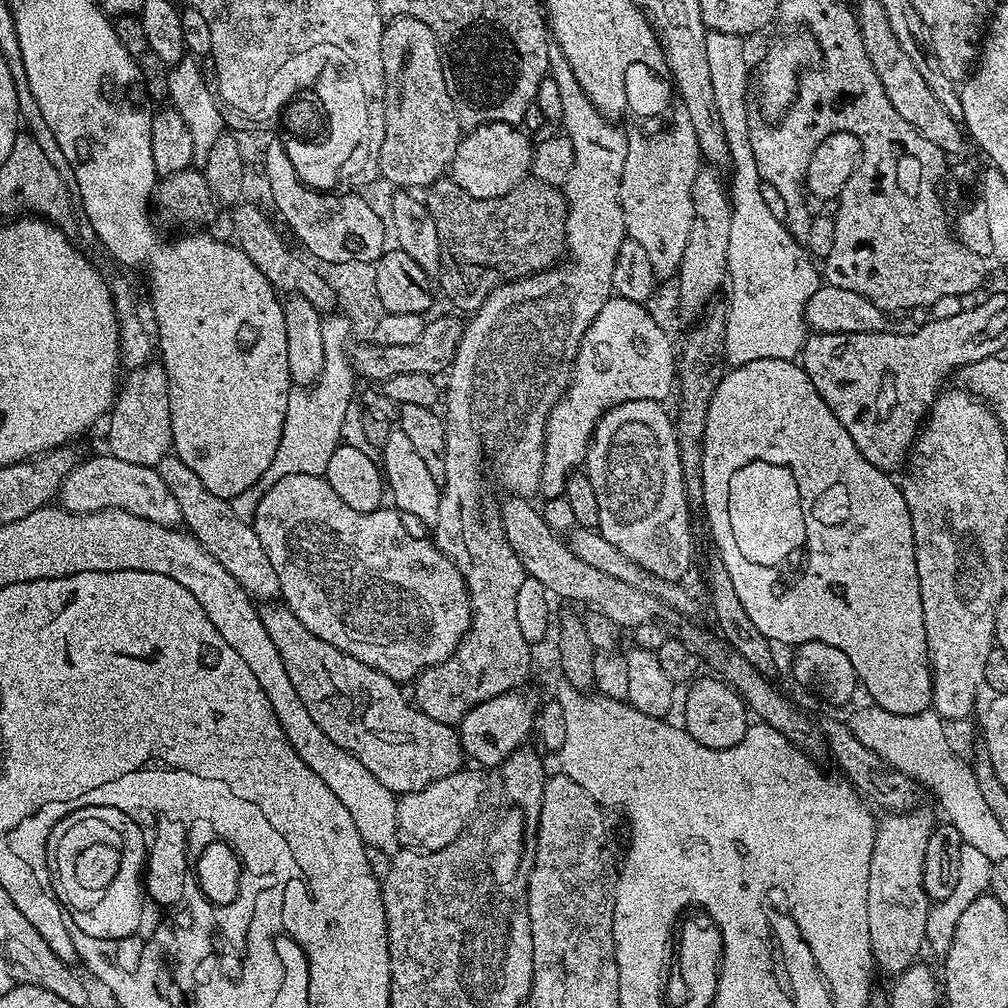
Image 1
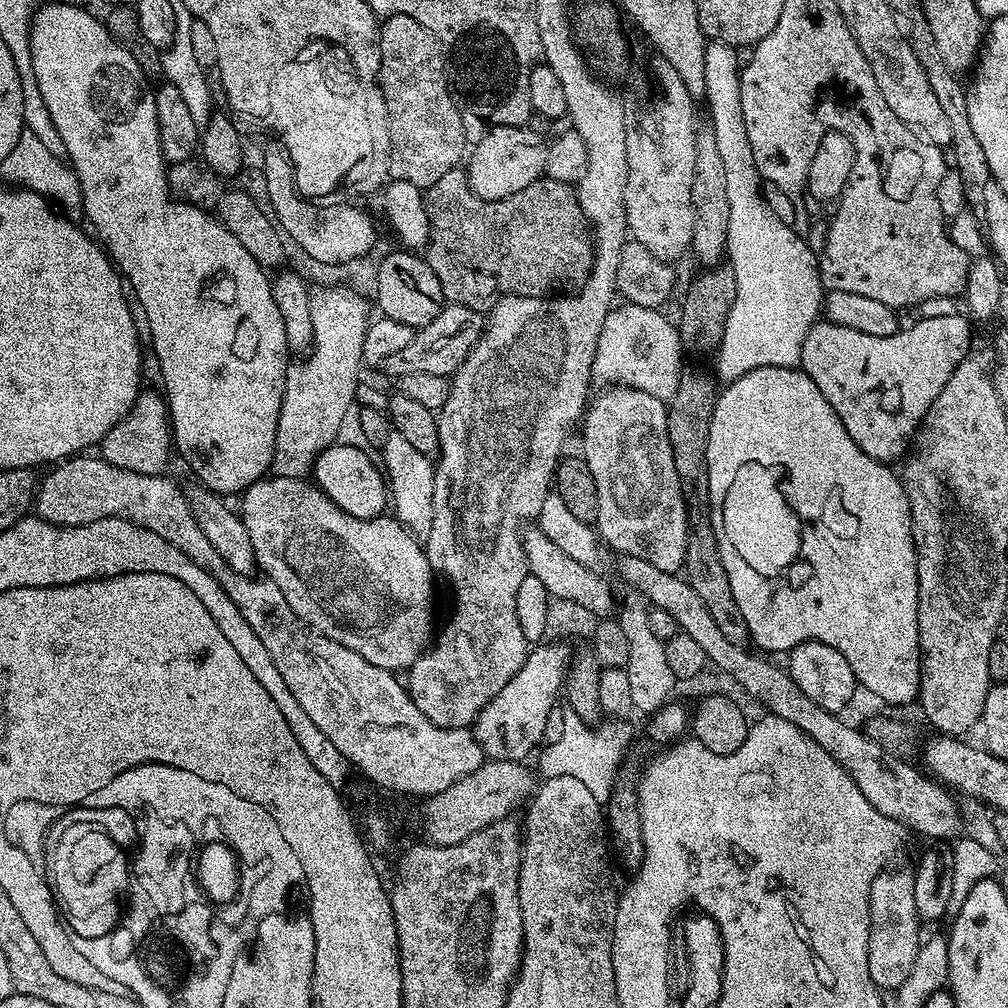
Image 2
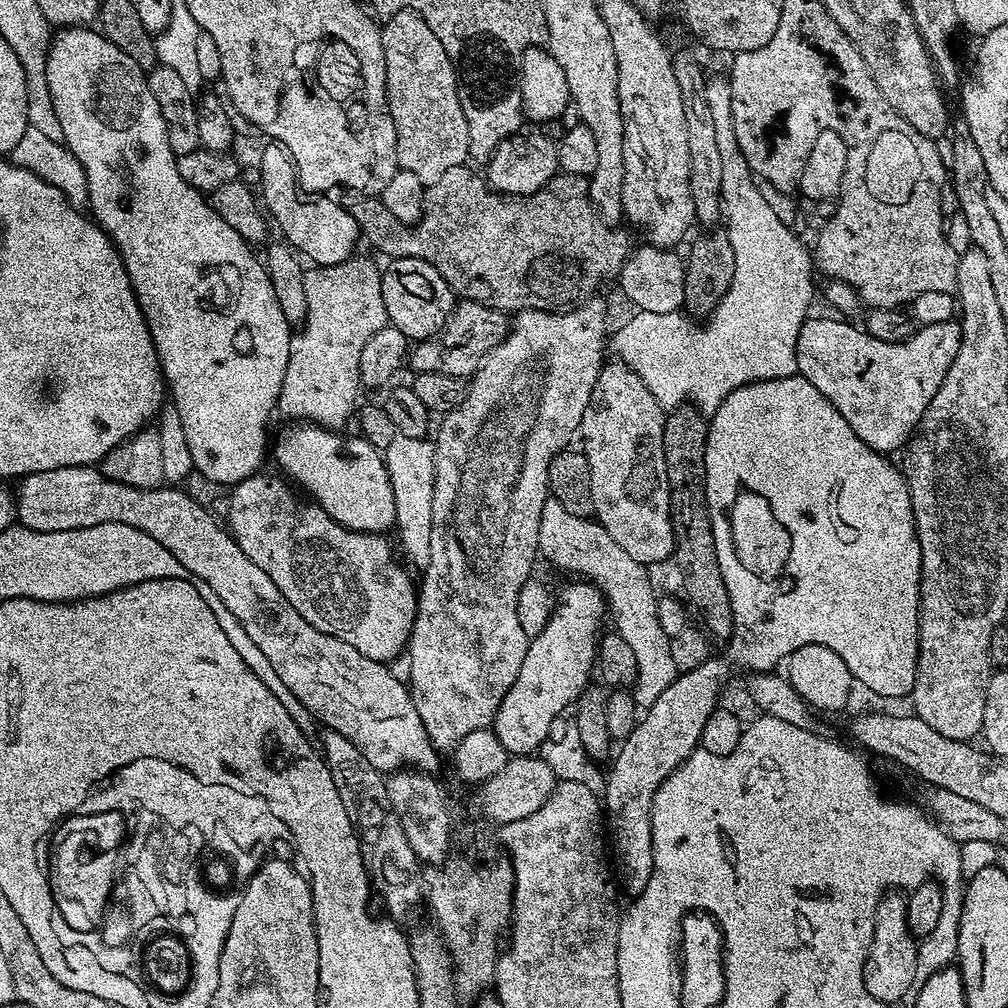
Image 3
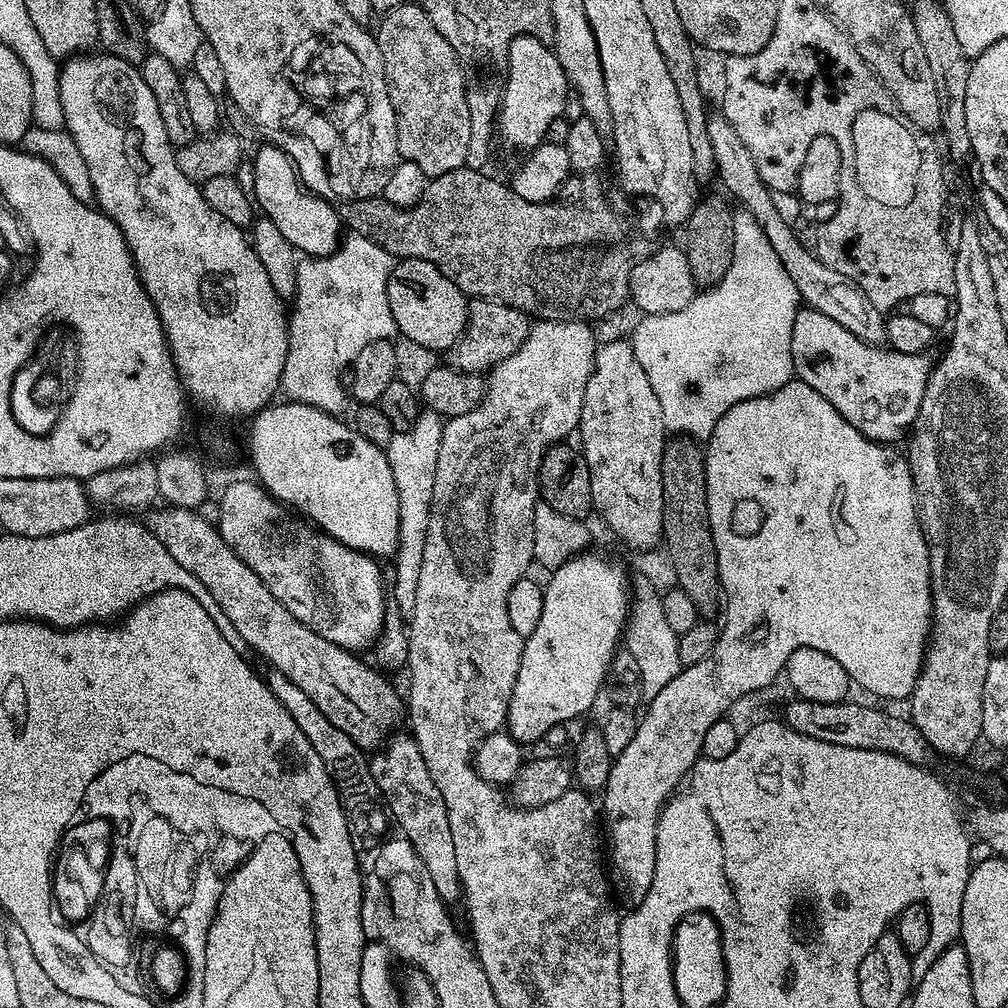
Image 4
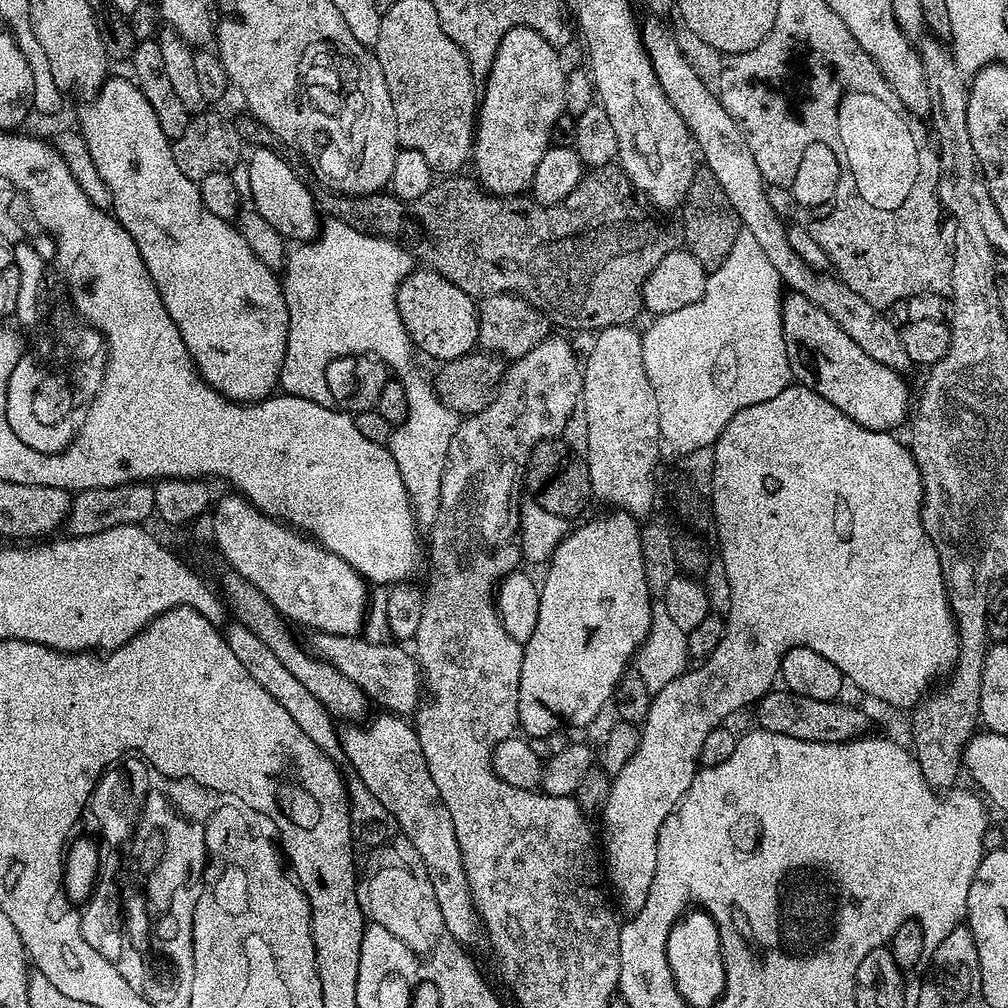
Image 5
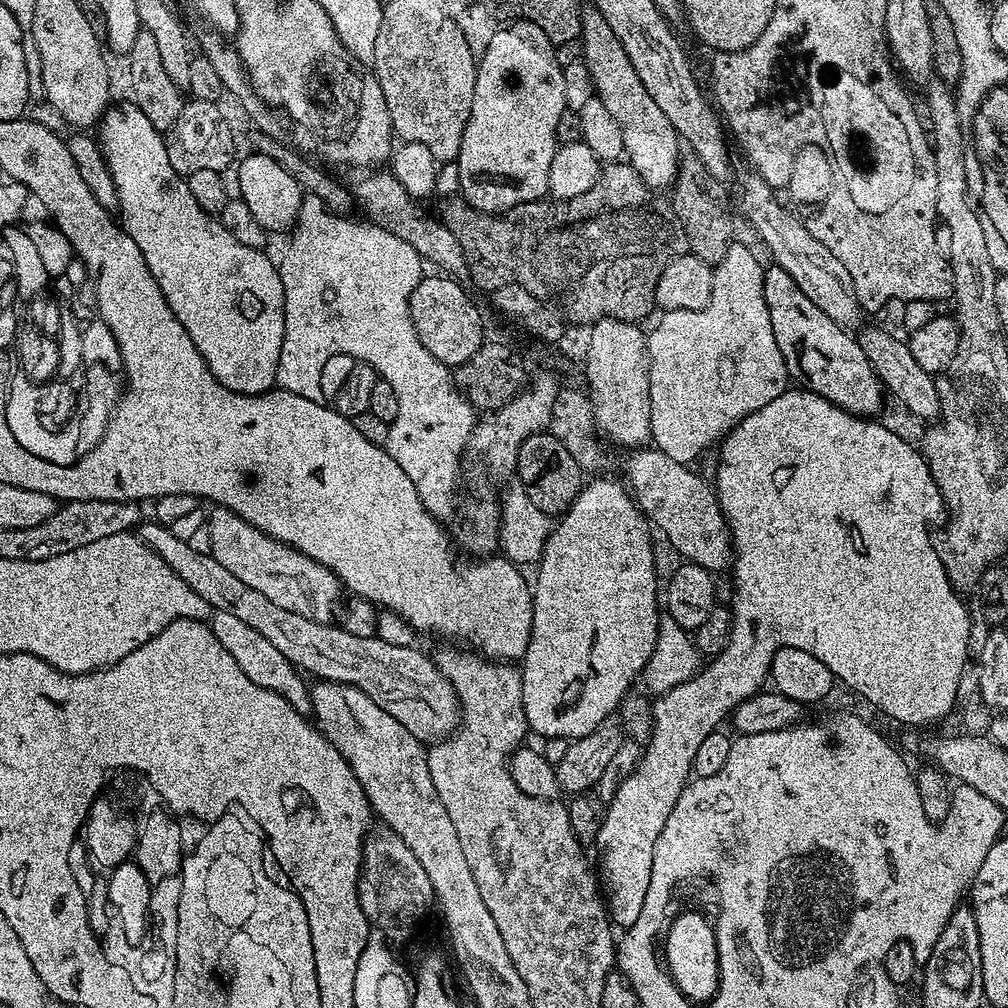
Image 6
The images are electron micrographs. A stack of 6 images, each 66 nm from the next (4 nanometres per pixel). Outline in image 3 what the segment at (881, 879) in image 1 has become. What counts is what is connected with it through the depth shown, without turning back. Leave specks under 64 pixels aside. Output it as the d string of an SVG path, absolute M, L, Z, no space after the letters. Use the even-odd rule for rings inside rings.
M885 894L874 914L874 934L864 963L864 985L869 994L885 1006L903 1001L907 992L913 991L918 940L910 934L910 926L906 926L907 905L908 901L903 895Z

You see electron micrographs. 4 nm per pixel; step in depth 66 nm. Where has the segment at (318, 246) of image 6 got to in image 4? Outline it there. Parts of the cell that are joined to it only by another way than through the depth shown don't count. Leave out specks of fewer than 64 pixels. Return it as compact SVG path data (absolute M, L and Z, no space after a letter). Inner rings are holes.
M348 234L341 239L335 252L328 256L309 256L297 266L297 290L290 301L288 318L288 349L282 381L282 392L297 404L309 404L323 412L329 411L328 395L332 384L340 380L340 371L347 369L362 346L370 342L392 340L397 335L394 314L390 314L388 279L394 267L394 258L370 238ZM429 410L421 411L409 432L393 435L388 445L388 461L394 470L394 486L398 486L398 534L400 545L394 557L394 572L420 573L420 558L424 549L424 535L428 529L428 515L432 513L434 470L438 466L438 446L442 418Z

